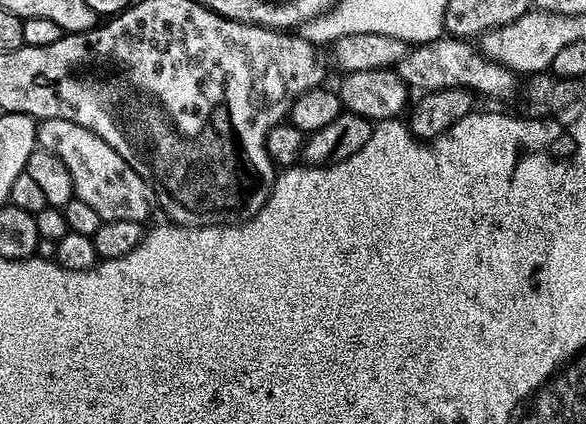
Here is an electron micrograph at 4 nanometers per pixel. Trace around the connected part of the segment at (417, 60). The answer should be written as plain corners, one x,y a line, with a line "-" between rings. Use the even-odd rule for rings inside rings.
446,34
437,40
416,43
405,54
405,58
401,58
401,62
395,65
394,70
401,78
401,82
407,84
408,89
415,91
416,88
416,93
419,94
446,88
467,88
480,97
507,100
514,92
516,95
521,84
516,73
483,55
474,43

